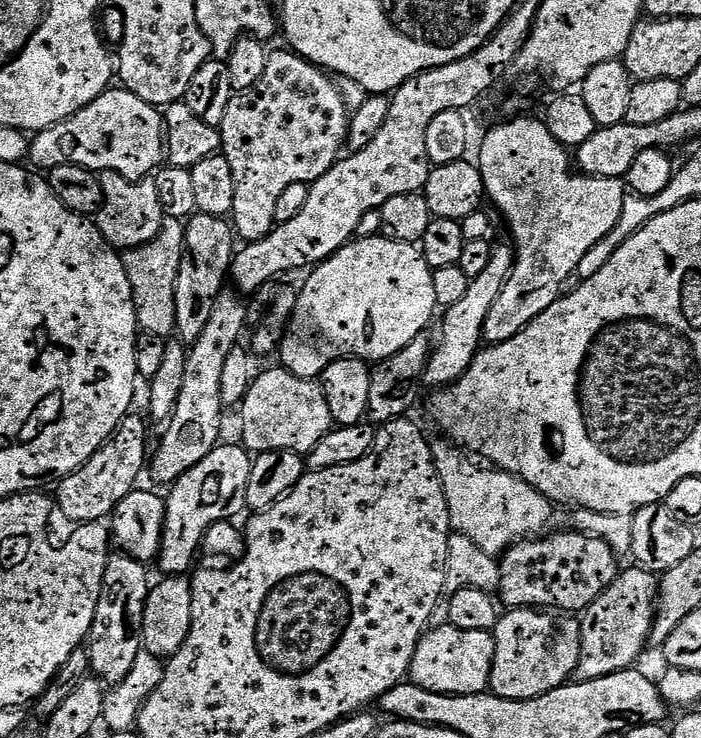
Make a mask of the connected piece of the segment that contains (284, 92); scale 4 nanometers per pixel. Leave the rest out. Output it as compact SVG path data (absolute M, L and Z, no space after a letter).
M291 50L269 51L267 58L262 76L252 88L229 99L224 107L224 117L218 125L222 159L228 163L231 176L230 224L232 228L236 227L237 234L244 242L259 242L272 231L272 211L276 208L276 198L286 188L291 184L311 185L312 181L332 169L341 155L340 147L345 147L350 119L347 110L344 110L343 98L332 85L332 78L322 68Z

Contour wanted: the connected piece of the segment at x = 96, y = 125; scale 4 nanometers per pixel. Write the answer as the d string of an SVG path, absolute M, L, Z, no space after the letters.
M112 86L84 107L76 109L60 123L39 129L30 140L30 160L33 160L40 170L47 170L59 164L77 164L97 174L117 172L119 176L136 182L141 178L151 177L156 169L165 163L165 148L161 109L157 105L142 102L138 94L127 92L122 86Z

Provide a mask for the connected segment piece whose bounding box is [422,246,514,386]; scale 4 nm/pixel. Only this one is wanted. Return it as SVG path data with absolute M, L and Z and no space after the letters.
M493 247L486 270L482 270L482 274L471 277L464 297L457 304L452 305L450 315L456 320L448 320L441 326L440 341L434 344L424 366L423 382L440 384L436 386L449 385L452 381L459 379L465 369L472 364L472 359L476 357L482 344L486 314L497 296L500 295L500 290L514 266L514 252L511 247L508 248Z

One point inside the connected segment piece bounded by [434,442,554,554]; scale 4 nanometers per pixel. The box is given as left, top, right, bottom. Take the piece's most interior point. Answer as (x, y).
(493, 509)

